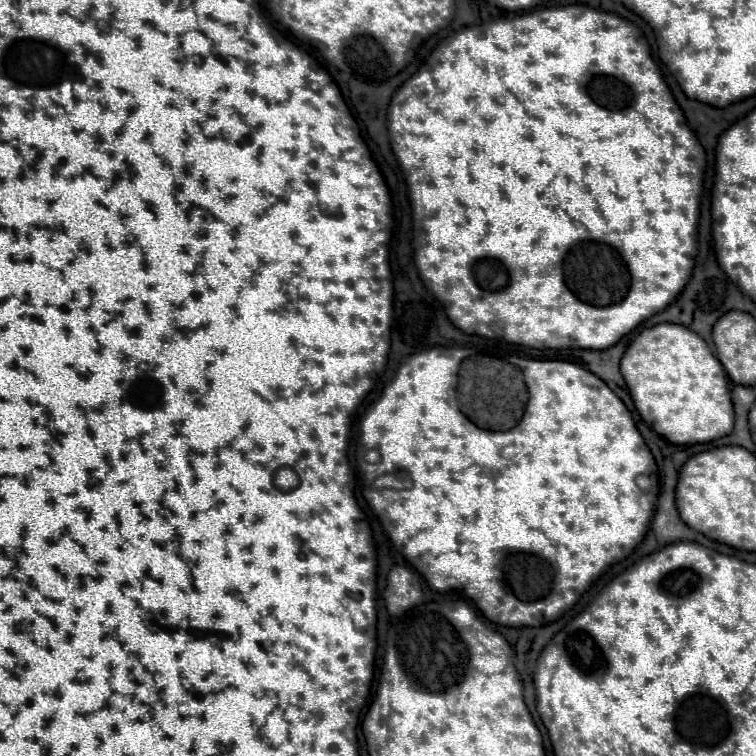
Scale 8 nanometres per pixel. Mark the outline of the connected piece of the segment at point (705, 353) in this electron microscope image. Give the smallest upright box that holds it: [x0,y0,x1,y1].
[620,322,734,444]

